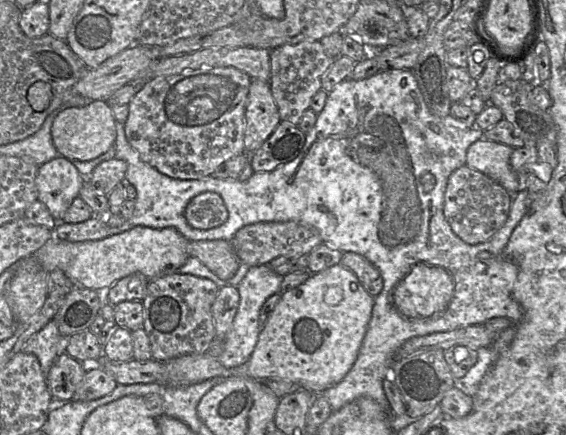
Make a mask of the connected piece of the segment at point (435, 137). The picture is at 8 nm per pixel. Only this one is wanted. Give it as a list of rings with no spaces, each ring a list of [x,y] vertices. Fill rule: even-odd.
[[[385,69],[366,79],[347,78],[337,84],[328,93],[325,106],[317,115],[313,128],[306,134],[304,146],[297,157],[272,171],[254,172],[246,181],[240,181],[239,177],[233,180],[215,176],[190,180],[169,177],[145,163],[127,141],[124,125],[117,120],[115,125],[115,158],[127,163],[125,183],[133,185],[137,191],[133,215],[117,227],[111,227],[95,216],[81,223],[59,222],[54,229],[54,237],[58,240],[101,240],[135,226],[144,226],[175,228],[189,241],[231,241],[239,229],[249,224],[297,221],[316,228],[323,244],[328,247],[358,253],[378,268],[383,289],[374,298],[371,319],[358,356],[338,384],[316,395],[323,396],[332,411],[358,398],[368,397],[388,412],[389,402],[383,390],[383,381],[390,374],[398,349],[413,337],[484,325],[495,317],[506,317],[515,324],[522,319],[522,309],[512,294],[518,268],[505,255],[504,249],[527,211],[528,191],[518,191],[513,195],[506,222],[488,241],[467,244],[452,231],[444,215],[447,182],[453,171],[466,165],[468,147],[483,138],[484,131],[476,126],[468,127],[451,115],[438,117],[432,114],[411,70]],[[206,191],[216,192],[222,197],[228,209],[228,218],[219,227],[195,229],[184,216],[185,208],[192,198]]]

